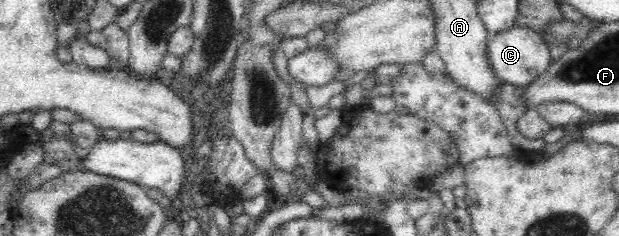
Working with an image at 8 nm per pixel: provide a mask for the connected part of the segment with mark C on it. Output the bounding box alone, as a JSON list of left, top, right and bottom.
[486,25,551,87]

